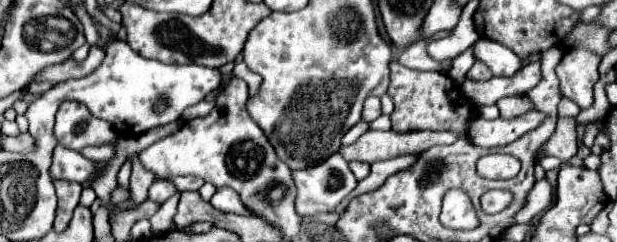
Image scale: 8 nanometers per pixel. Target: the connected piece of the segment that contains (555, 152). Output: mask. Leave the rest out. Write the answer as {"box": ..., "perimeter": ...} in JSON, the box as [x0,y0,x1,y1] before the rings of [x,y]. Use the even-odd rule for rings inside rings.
{"box":[538,118,578,162],"perimeter":[[[558,118],[556,132],[544,146],[538,150],[542,156],[556,156],[562,162],[568,162],[572,156],[576,156],[578,150],[578,132],[576,132],[576,120],[574,118]]]}

